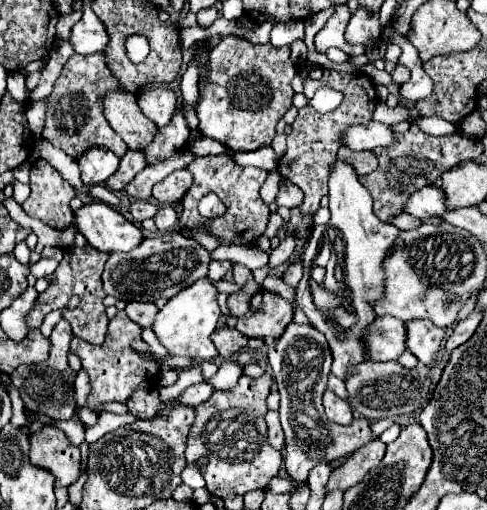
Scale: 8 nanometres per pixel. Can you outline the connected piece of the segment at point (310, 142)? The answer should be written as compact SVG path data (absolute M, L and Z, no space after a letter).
M325 68L321 80L305 78L303 86L305 86L303 88L305 98L313 98L313 94L319 86L331 86L343 94L343 102L329 114L319 114L309 104L299 110L299 116L291 124L291 134L287 136L287 152L279 160L279 174L283 178L291 180L295 186L299 186L305 194L303 204L299 208L291 210L291 220L287 224L287 236L307 238L309 230L313 228L313 214L319 208L319 200L327 194L327 180L329 180L331 164L335 160L335 150L341 148L339 134L343 134L343 130L351 124L365 124L367 120L371 120L379 98L377 98L373 82L361 72L351 74L351 72L337 72L337 70Z

